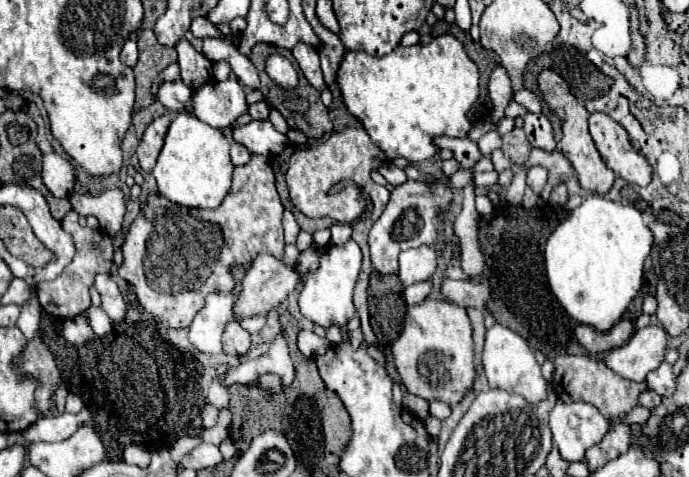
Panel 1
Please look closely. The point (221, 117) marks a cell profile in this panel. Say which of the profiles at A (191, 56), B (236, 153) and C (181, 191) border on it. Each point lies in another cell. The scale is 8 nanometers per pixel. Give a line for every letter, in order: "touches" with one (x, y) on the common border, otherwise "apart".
A: touches (203, 85)
B: apart
C: touches (207, 123)

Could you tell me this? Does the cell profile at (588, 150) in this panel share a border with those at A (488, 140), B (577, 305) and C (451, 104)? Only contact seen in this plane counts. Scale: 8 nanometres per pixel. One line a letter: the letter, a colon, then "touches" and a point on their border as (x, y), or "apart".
A: apart
B: touches (596, 193)
C: apart

